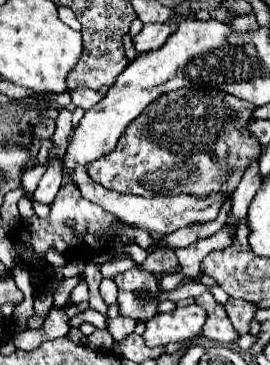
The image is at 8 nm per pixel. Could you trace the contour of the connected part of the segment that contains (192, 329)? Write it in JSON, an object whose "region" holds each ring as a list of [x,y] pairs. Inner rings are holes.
{"region":[[[192,303],[186,307],[176,307],[170,313],[156,313],[146,321],[144,341],[148,347],[160,347],[168,343],[182,343],[196,337],[206,321],[206,311]]]}

